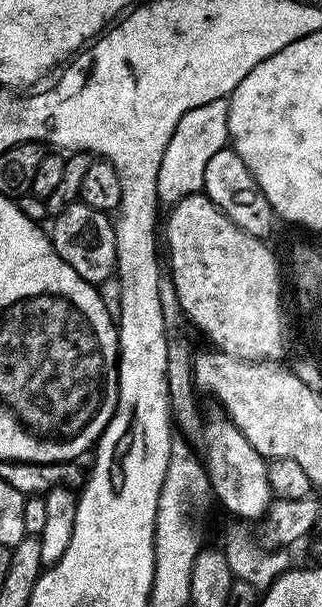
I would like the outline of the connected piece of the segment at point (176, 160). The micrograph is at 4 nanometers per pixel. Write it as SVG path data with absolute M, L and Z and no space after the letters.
M228 99L207 102L186 113L174 129L158 167L156 192L161 206L173 207L187 196L199 194L204 188L207 162L215 153L222 151L228 142Z

